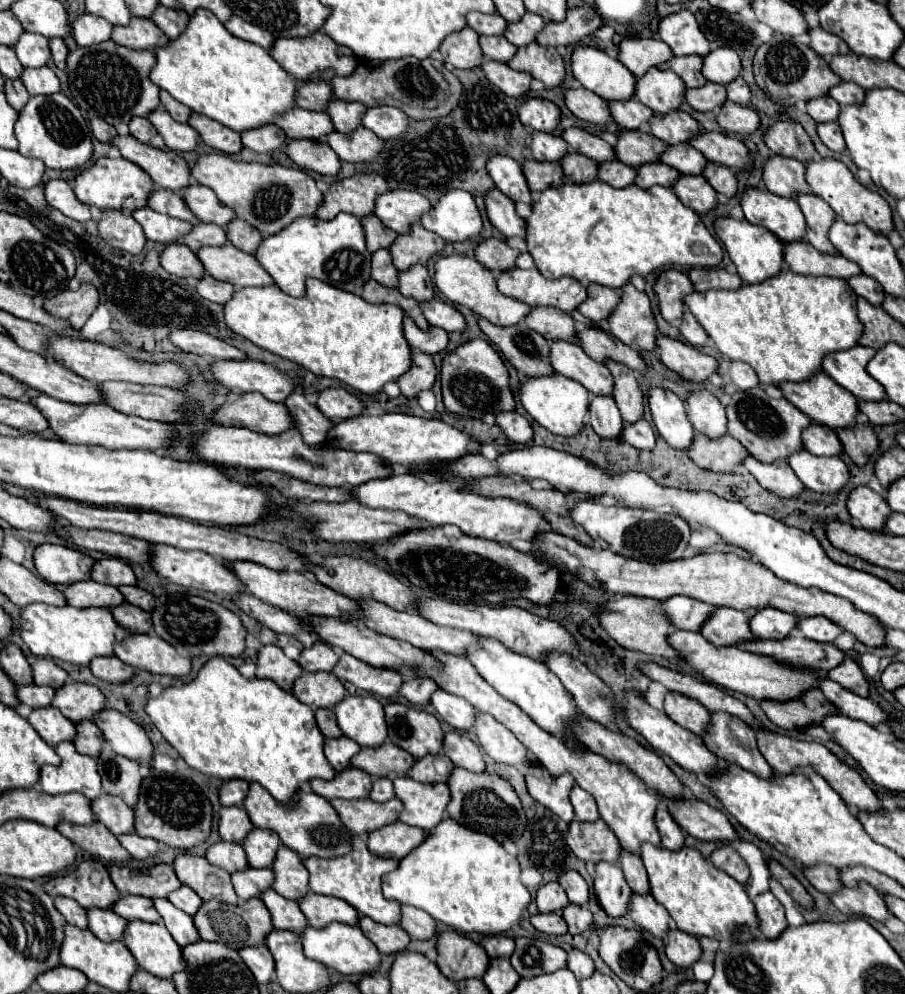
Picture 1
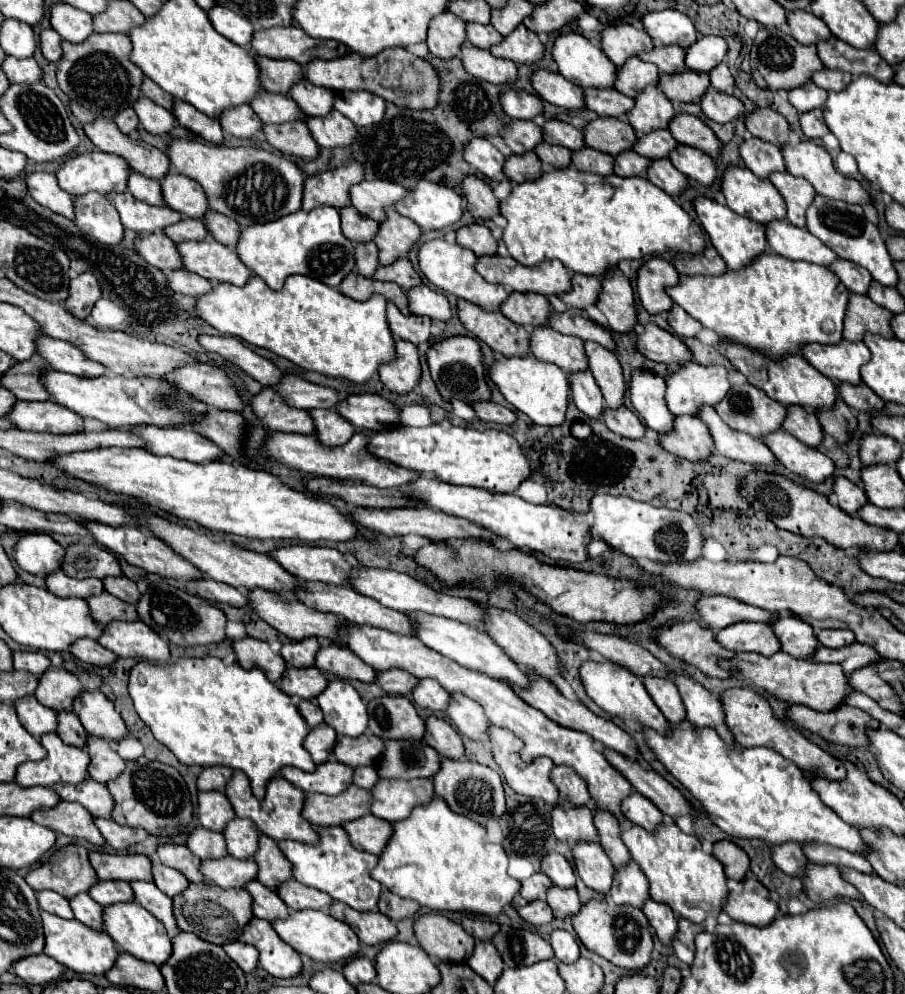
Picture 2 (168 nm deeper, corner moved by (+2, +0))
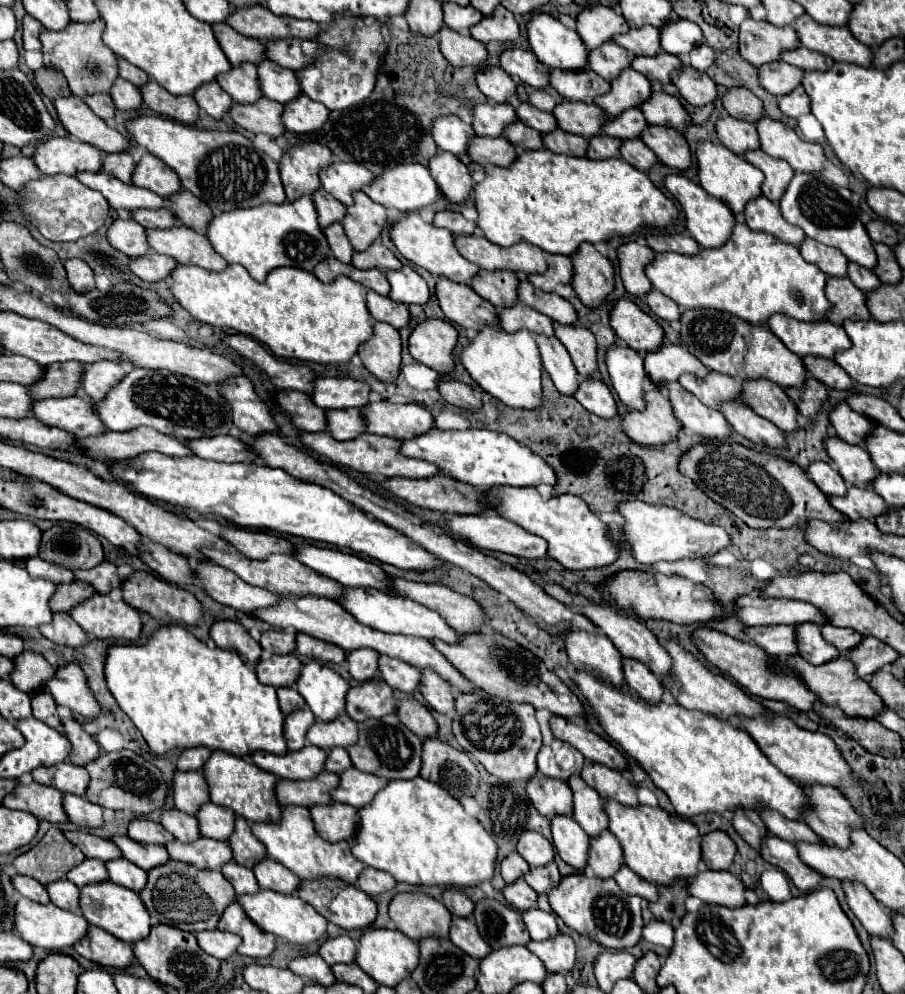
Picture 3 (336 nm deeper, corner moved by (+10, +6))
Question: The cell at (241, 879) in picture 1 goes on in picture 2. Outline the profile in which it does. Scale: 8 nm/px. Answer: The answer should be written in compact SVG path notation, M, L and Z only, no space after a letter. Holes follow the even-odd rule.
M225 855L221 859L203 859L201 873L207 881L213 881L219 887L245 887L249 879L257 877L257 865L253 859L233 859Z

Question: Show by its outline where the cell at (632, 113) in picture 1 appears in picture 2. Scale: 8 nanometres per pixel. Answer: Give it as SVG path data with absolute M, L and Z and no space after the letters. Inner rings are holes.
M583 89L585 107L595 111L599 117L623 117L631 107L633 99L621 95L617 89Z

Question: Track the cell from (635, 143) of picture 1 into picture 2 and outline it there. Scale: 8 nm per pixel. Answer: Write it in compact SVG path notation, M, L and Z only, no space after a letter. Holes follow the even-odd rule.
M597 117L589 121L583 129L585 145L599 149L609 155L619 155L625 149L631 149L637 141L637 135L633 127L625 119L617 117Z

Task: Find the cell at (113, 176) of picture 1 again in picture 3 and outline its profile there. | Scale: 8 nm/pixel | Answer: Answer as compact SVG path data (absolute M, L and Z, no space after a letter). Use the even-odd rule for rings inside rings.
M51 137L37 145L35 165L43 175L77 175L81 171L99 173L101 157L105 157L105 153L83 141Z

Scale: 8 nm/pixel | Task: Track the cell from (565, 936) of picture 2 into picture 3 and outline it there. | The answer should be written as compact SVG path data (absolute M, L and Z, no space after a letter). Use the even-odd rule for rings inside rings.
M541 909L523 911L523 921L525 921L527 931L531 933L533 941L547 941L549 937L555 937L559 933L555 917Z

